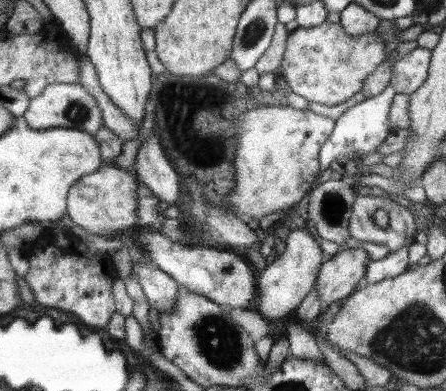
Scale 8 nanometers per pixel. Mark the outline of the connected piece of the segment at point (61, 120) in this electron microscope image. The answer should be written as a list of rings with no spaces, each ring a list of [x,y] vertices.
[[[51,83],[46,85],[41,94],[30,99],[24,118],[29,127],[38,130],[65,128],[85,131],[93,135],[101,126],[105,126],[103,115],[99,111],[99,105],[95,103],[93,95],[89,91],[85,91],[85,87],[79,83]]]

